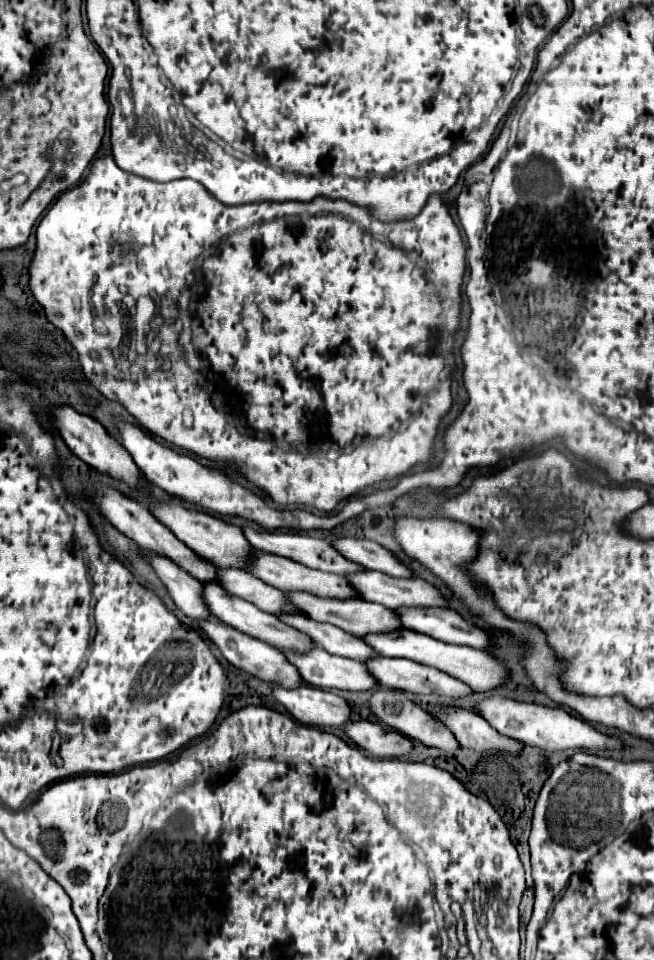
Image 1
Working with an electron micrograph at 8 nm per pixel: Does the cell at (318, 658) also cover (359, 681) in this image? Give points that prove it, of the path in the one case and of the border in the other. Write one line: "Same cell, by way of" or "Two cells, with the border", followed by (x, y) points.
Same cell, by way of (339, 672)

